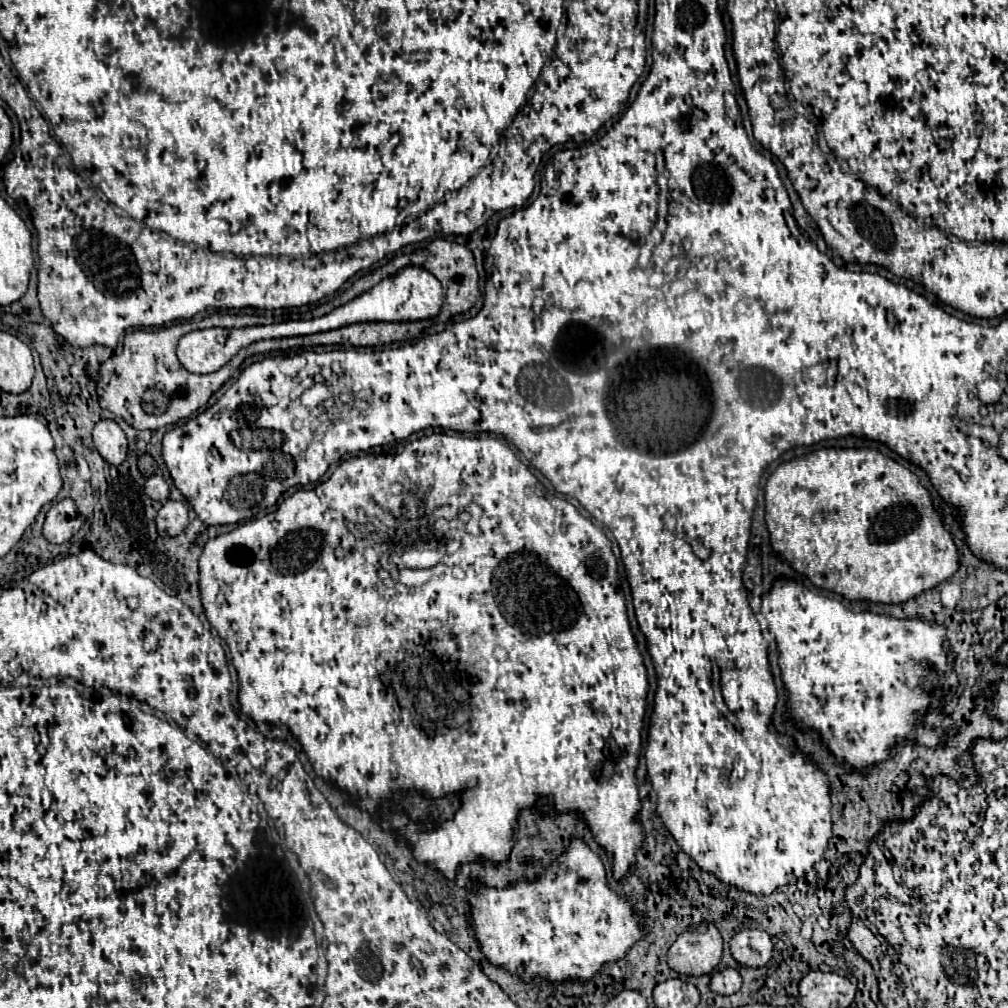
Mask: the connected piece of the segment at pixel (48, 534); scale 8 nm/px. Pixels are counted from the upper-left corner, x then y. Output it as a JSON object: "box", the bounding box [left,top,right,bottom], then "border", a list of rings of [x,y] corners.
{"box":[44,499,84,543],"border":[[[62,499],[50,507],[44,521],[44,537],[50,543],[64,543],[78,533],[84,519],[72,499]]]}

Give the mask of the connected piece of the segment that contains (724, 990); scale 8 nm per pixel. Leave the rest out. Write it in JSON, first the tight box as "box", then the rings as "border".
{"box":[710,969,742,995],"border":[[[736,969],[716,971],[710,981],[710,989],[718,995],[732,995],[732,993],[740,991],[740,987],[742,987],[742,977]]]}

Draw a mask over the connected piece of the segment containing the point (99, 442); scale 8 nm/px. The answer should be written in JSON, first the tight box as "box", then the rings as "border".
{"box":[94,421,128,465],"border":[[[98,421],[94,427],[94,445],[110,463],[120,465],[128,453],[128,439],[116,421]]]}

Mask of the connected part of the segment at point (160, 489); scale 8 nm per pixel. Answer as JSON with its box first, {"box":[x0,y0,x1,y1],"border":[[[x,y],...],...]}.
{"box":[146,475,170,503],"border":[[[152,475],[152,477],[148,477],[148,479],[146,479],[146,495],[148,495],[150,499],[154,499],[154,501],[160,501],[160,503],[168,501],[168,497],[170,497],[170,487],[168,487],[166,479],[164,479],[162,475]]]}

